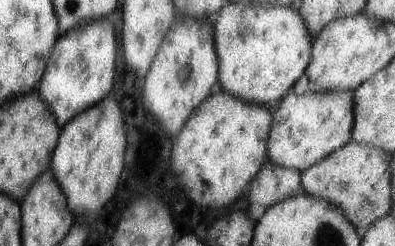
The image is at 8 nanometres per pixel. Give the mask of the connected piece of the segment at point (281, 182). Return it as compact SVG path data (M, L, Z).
M266 159L262 170L254 176L247 189L247 198L251 204L270 208L290 196L301 191L301 172L286 170L283 166L276 166Z

